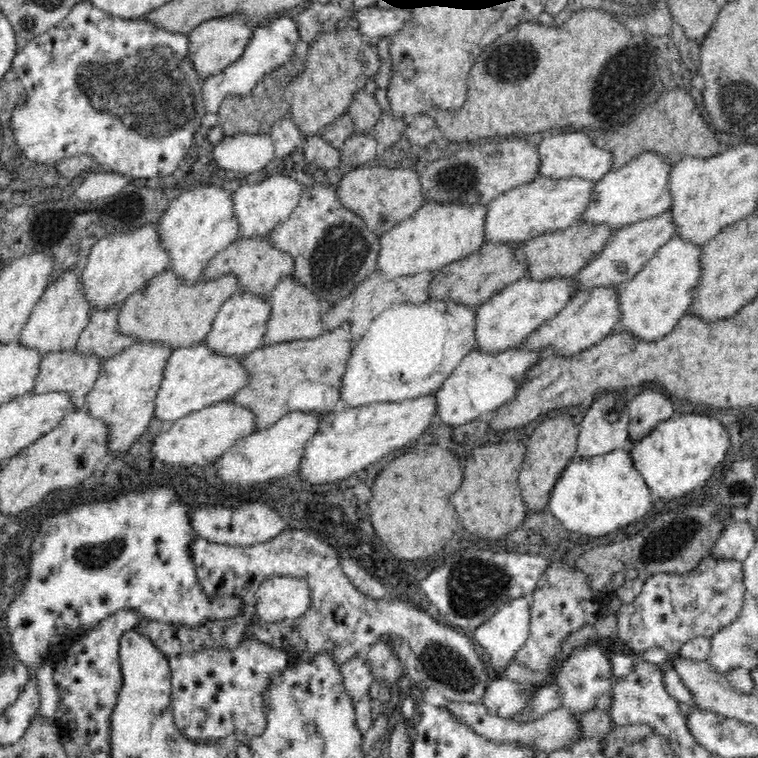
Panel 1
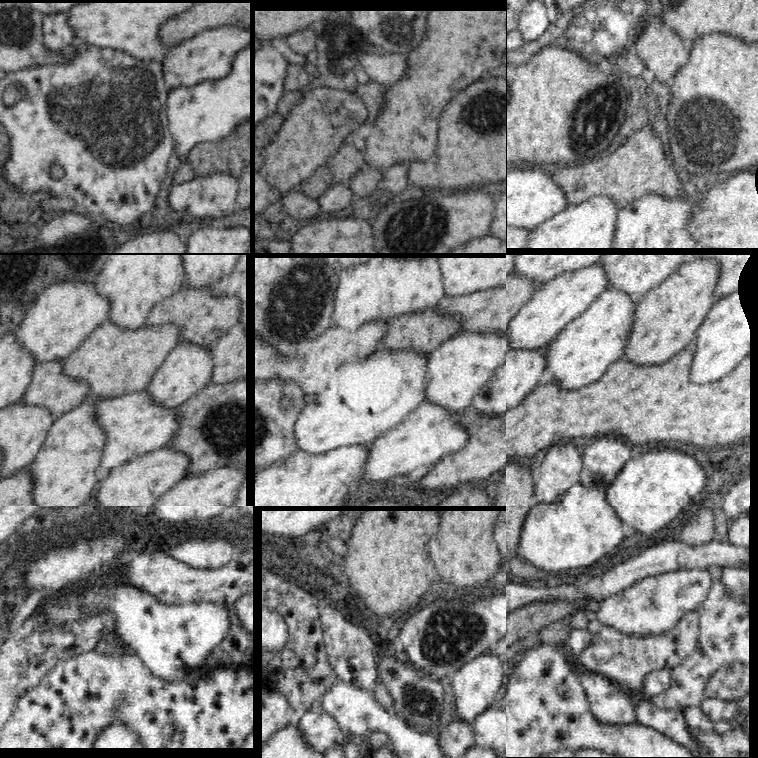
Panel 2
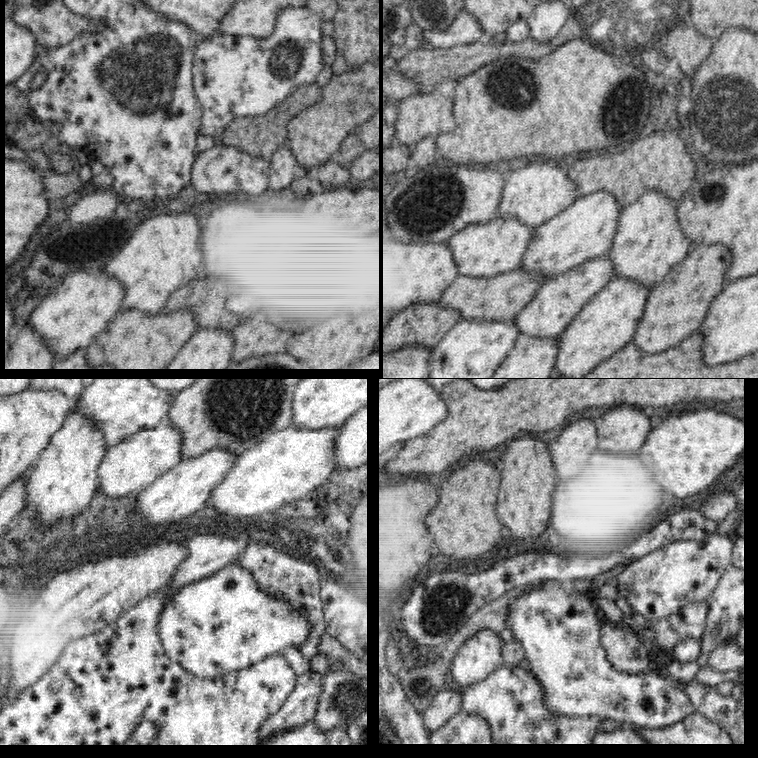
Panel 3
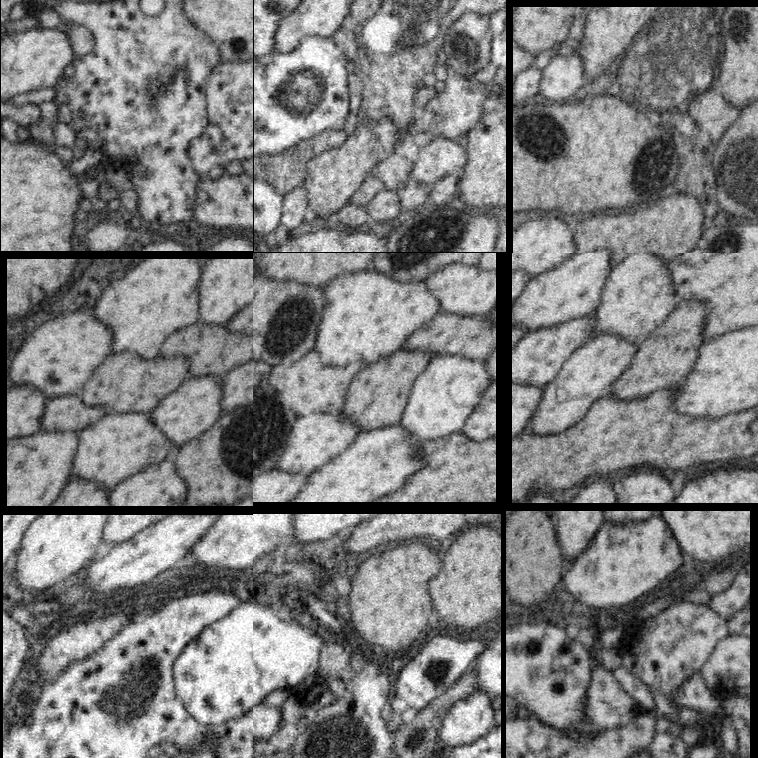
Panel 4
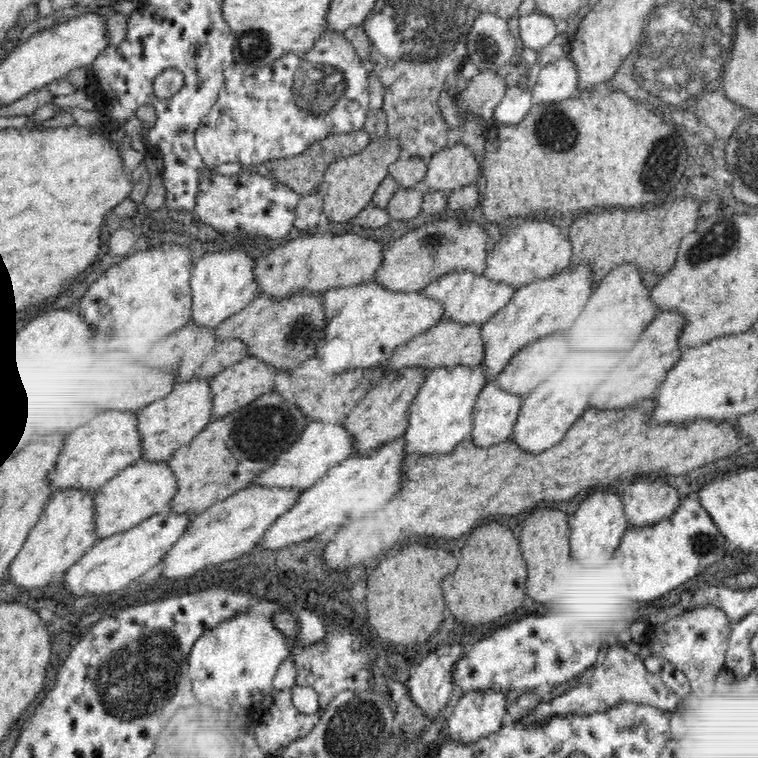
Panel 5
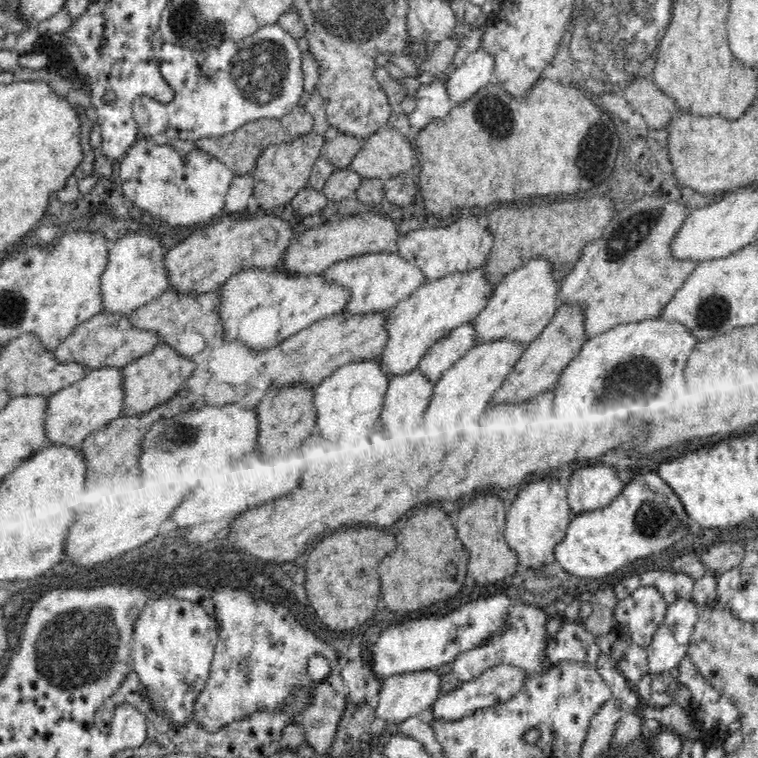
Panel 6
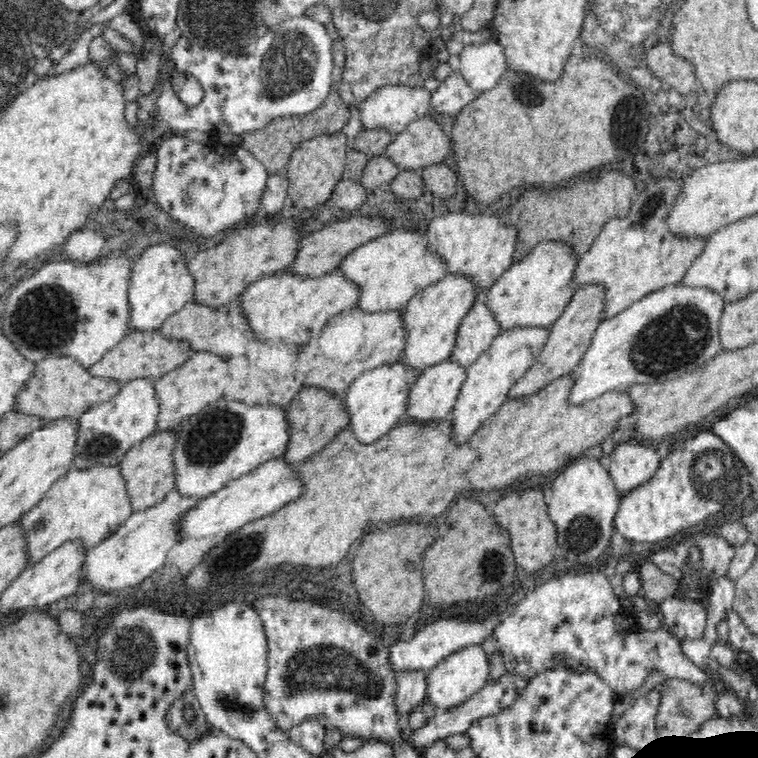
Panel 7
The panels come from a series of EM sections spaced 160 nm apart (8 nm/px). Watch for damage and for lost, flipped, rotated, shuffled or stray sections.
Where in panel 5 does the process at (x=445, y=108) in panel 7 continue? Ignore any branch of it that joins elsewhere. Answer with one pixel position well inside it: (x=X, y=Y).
(x=516, y=102)

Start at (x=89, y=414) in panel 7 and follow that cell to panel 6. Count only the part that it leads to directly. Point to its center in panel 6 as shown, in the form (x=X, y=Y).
(x=76, y=412)

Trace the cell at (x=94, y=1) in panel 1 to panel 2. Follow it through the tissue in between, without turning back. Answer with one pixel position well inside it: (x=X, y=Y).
(x=127, y=17)

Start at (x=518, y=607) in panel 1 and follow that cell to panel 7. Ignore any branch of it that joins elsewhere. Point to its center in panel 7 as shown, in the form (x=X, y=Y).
(x=462, y=674)

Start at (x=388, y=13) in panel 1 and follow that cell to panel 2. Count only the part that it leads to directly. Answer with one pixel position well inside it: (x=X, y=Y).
(x=385, y=68)

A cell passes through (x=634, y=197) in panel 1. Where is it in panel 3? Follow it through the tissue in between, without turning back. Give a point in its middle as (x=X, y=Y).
(x=589, y=228)

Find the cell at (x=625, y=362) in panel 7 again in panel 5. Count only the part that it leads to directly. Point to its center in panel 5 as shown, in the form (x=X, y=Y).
(x=725, y=379)

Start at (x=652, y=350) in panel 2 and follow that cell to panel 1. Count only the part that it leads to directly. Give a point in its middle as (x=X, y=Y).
(x=737, y=260)

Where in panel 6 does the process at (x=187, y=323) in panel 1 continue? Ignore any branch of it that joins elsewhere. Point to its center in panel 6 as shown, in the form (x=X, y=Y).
(x=24, y=366)

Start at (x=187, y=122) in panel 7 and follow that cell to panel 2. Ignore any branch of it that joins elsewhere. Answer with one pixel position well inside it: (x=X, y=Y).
(x=207, y=112)

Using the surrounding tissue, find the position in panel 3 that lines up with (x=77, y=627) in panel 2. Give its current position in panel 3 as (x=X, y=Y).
(x=93, y=605)

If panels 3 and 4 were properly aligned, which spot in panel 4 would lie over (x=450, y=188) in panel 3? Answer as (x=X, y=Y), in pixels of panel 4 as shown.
(x=463, y=215)

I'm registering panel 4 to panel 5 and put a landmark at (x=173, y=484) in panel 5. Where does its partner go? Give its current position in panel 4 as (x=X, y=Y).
(x=164, y=500)

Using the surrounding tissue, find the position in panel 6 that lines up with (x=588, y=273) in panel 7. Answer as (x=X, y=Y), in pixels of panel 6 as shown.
(x=545, y=312)

